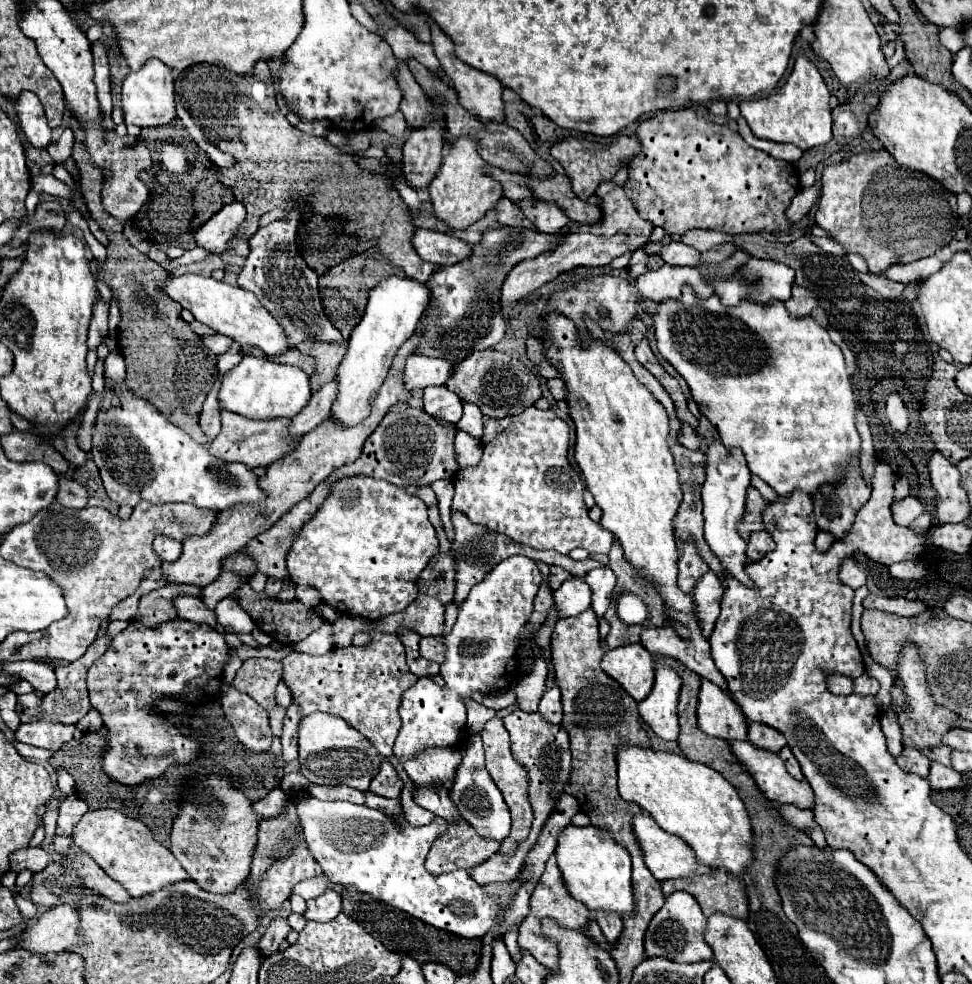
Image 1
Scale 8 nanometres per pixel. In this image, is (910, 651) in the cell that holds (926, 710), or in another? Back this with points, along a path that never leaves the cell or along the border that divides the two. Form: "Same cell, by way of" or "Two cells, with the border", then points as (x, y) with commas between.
Same cell, by way of (913, 681)

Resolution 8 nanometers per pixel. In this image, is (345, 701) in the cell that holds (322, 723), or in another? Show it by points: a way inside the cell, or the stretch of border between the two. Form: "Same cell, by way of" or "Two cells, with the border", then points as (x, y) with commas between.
Two cells, with the border (304, 717), (315, 712), (324, 712), (343, 718), (347, 724), (353, 726), (356, 731), (363, 734), (367, 740), (370, 740), (371, 744), (385, 758)

